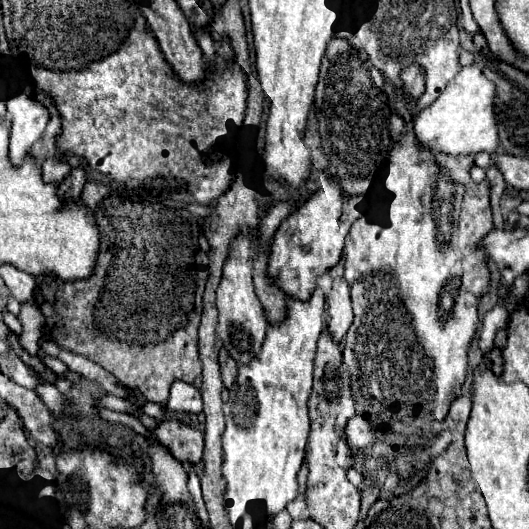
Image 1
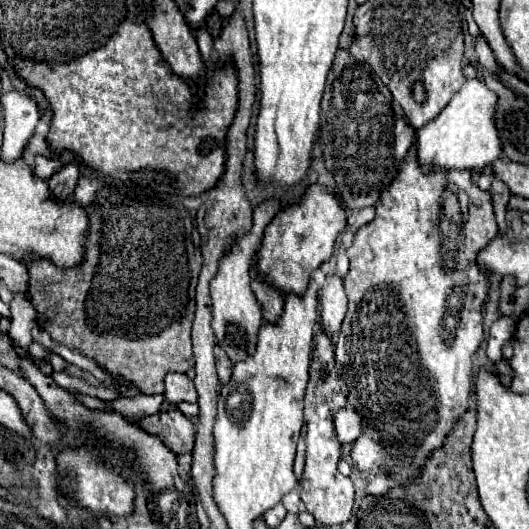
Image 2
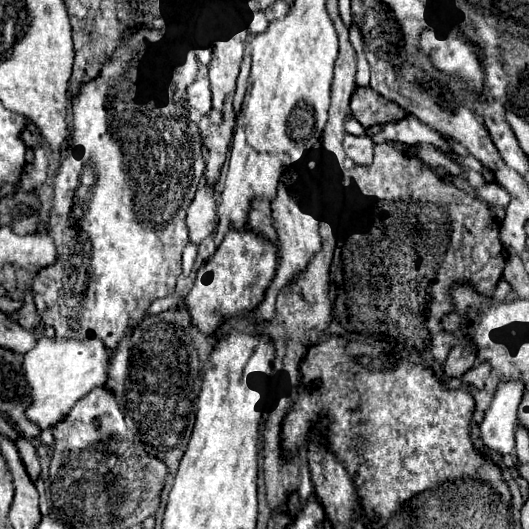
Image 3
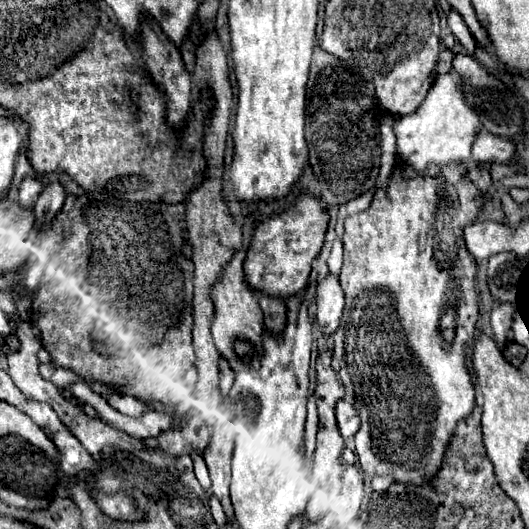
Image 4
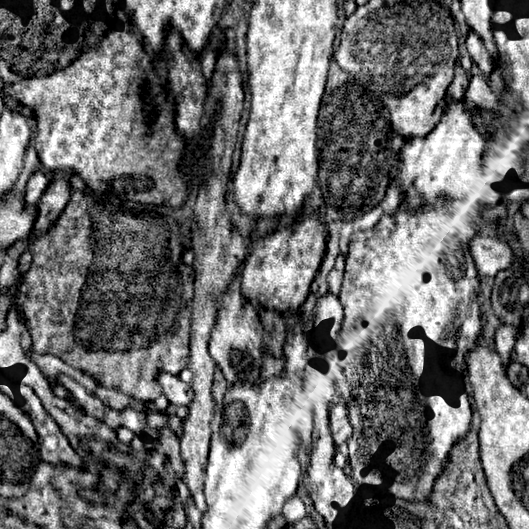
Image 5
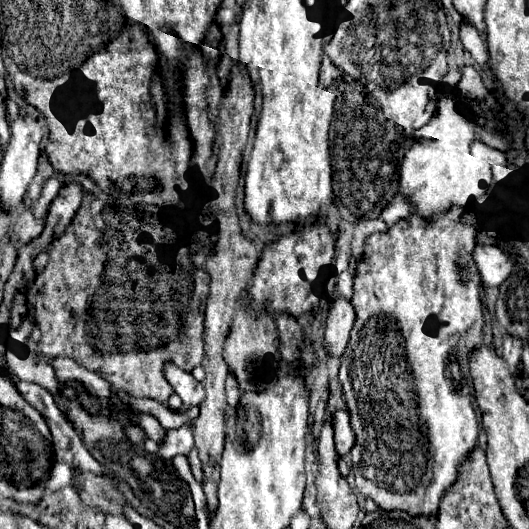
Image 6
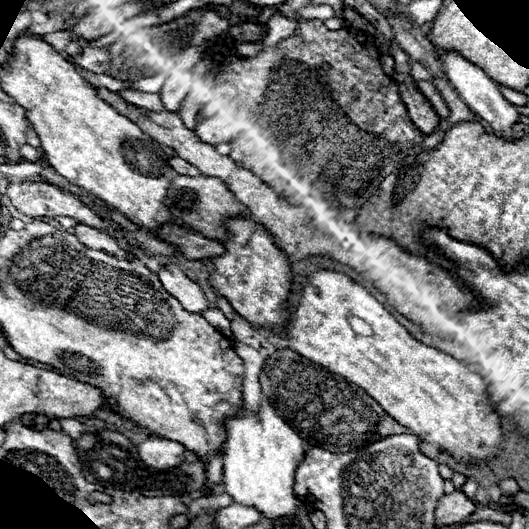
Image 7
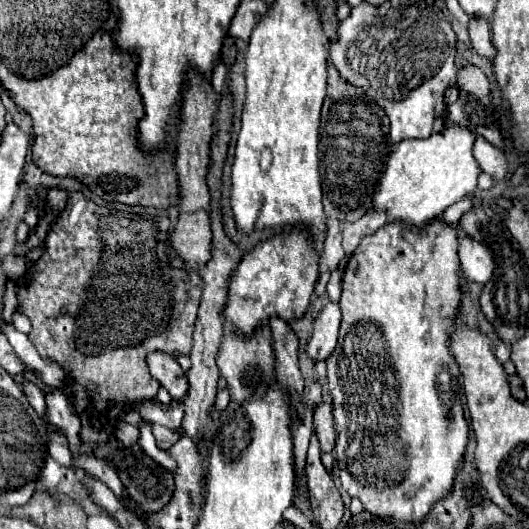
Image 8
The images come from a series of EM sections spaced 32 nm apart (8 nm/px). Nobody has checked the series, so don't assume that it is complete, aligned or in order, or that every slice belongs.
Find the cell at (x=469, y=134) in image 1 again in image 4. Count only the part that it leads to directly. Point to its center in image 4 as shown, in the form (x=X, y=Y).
(x=441, y=134)

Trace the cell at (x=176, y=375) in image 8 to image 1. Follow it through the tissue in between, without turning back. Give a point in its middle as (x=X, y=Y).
(x=185, y=398)

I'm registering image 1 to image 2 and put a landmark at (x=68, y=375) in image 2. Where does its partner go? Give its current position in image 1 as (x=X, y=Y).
(x=74, y=384)

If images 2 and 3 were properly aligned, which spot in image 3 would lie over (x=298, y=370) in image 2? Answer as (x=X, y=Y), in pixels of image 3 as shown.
(x=240, y=157)

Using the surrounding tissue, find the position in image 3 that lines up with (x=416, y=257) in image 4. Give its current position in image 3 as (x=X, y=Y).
(x=109, y=243)

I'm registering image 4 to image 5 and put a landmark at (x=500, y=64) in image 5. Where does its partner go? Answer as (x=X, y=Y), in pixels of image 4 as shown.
(x=482, y=39)

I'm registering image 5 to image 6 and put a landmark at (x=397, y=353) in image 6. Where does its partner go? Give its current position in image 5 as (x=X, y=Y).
(x=390, y=344)

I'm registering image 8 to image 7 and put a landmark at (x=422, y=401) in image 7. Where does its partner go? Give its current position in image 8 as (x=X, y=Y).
(x=298, y=64)

